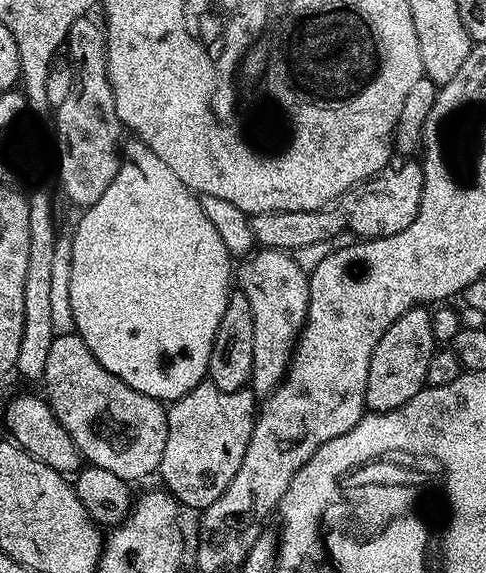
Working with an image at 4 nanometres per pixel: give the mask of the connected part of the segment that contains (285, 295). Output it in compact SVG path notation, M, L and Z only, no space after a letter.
M262 249L248 254L241 266L236 266L235 281L239 284L239 292L247 295L247 303L251 303L251 315L255 315L255 355L251 355L251 388L254 394L268 395L276 389L280 381L285 380L289 371L289 361L293 357L293 348L297 338L301 336L301 326L307 319L309 306L309 273L299 267L296 256L283 249Z

